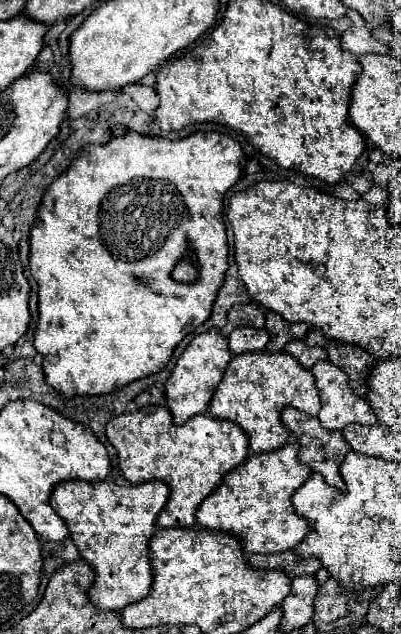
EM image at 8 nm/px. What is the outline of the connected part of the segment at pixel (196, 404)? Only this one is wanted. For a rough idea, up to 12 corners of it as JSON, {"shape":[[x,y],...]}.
{"shape":[[220,330],[202,332],[164,390],[174,424],[208,410],[232,354]]}

